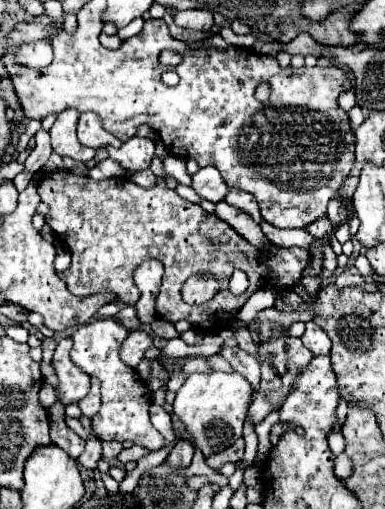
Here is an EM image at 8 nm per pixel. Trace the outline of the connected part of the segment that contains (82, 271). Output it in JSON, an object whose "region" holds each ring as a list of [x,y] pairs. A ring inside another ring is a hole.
{"region":[[[61,170],[47,174],[37,190],[41,200],[49,206],[45,222],[71,252],[71,266],[59,272],[59,278],[75,296],[115,290],[121,302],[135,304],[137,286],[133,272],[143,260],[155,258],[165,266],[163,284],[157,294],[159,316],[169,322],[189,320],[193,328],[201,332],[219,332],[235,318],[257,288],[269,284],[269,268],[263,254],[215,214],[207,214],[201,206],[183,200],[175,190],[167,188],[163,178],[151,188],[141,188],[127,178],[93,180]],[[237,268],[249,278],[249,288],[241,296],[229,292],[229,278]],[[195,272],[211,272],[221,280],[217,296],[201,306],[189,306],[181,298],[185,280]]]}

